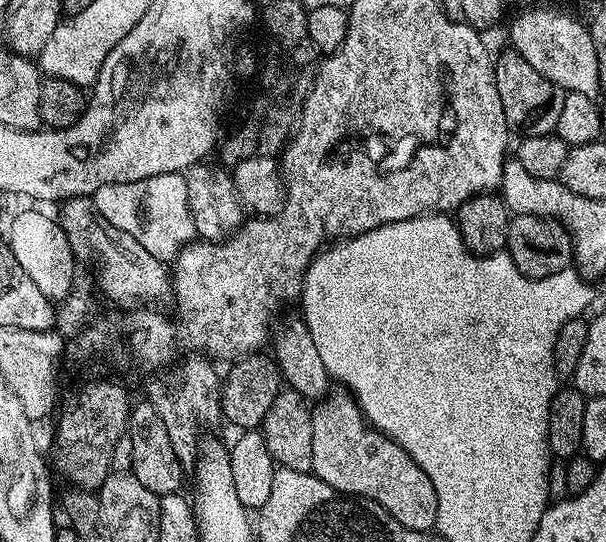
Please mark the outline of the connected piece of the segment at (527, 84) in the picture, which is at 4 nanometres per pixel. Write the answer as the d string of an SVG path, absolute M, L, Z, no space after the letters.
M506 48L501 55L496 55L493 75L495 89L499 91L499 100L503 103L503 116L514 135L530 138L556 131L566 91L560 90L554 82L547 80L543 72L531 68L531 64L523 60L521 53L512 48Z

